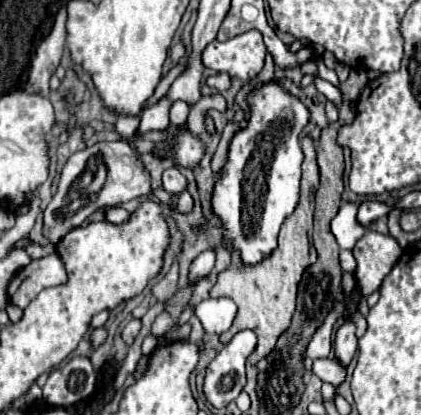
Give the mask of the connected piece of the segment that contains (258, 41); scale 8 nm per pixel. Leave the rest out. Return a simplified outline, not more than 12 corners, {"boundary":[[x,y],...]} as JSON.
{"boundary":[[259,31],[211,41],[203,67],[251,81],[267,49]]}

